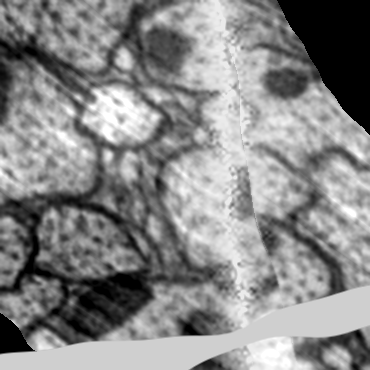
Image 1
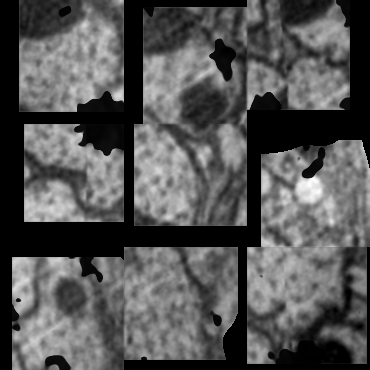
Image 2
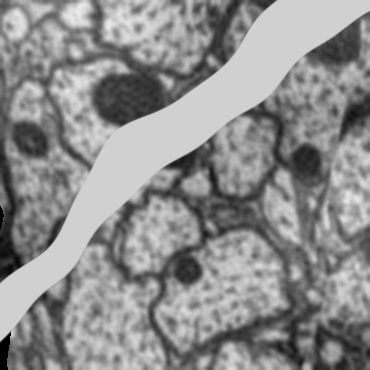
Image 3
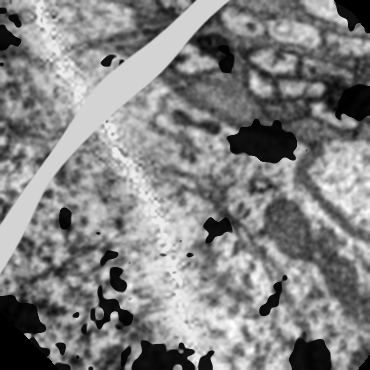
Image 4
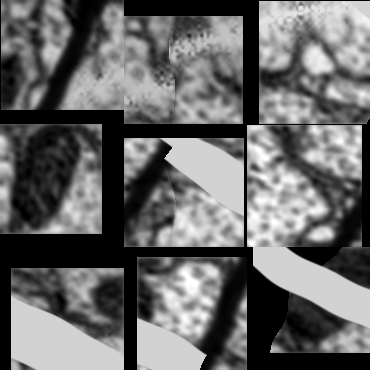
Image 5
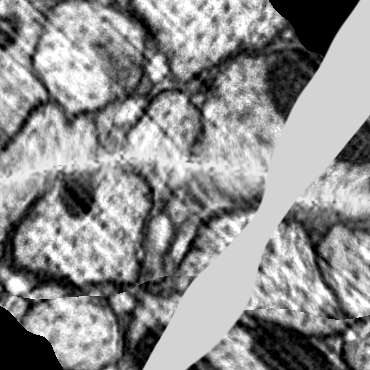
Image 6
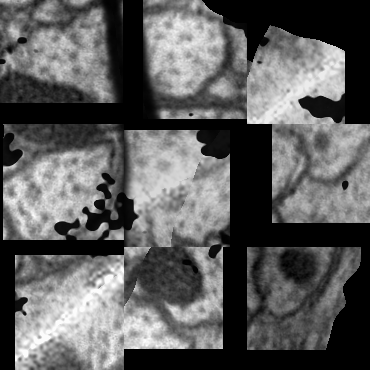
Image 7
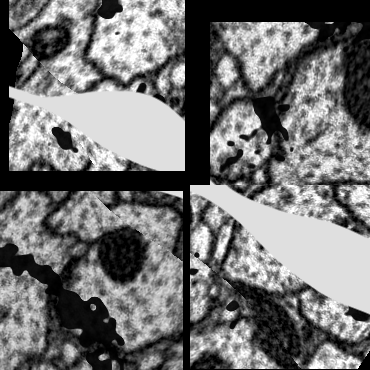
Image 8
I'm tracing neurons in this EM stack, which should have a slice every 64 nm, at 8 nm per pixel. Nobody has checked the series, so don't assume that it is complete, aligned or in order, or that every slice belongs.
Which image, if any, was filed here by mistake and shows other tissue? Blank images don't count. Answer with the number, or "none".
4

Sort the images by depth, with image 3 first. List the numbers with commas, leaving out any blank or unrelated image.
3, 7, 2, 5, 1, 6, 8

